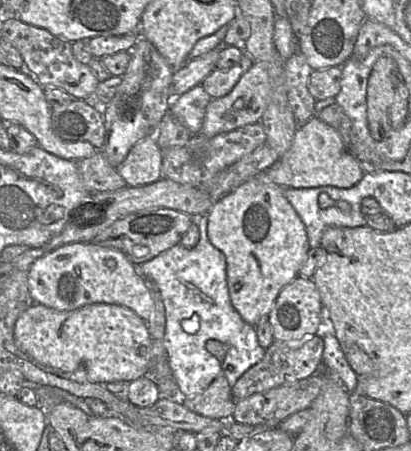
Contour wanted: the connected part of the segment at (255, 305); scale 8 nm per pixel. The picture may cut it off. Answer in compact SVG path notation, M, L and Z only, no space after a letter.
M251 178L208 212L207 235L226 258L231 304L246 323L255 327L268 318L281 290L298 276L310 249L305 225L284 196L283 188Z

